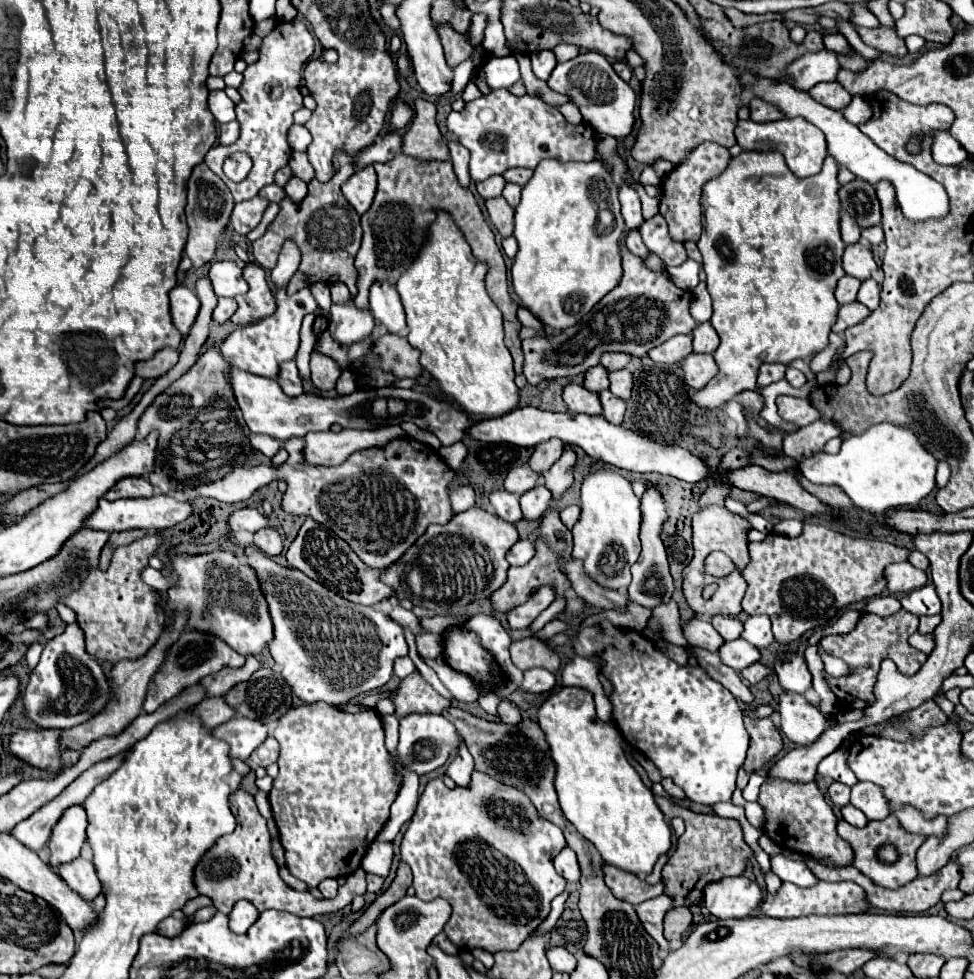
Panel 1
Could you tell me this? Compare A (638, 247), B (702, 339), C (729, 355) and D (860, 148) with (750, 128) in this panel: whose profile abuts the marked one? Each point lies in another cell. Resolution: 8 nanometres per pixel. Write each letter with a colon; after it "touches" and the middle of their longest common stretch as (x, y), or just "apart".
A: apart
B: apart
C: touches (786, 163)
D: touches (815, 127)

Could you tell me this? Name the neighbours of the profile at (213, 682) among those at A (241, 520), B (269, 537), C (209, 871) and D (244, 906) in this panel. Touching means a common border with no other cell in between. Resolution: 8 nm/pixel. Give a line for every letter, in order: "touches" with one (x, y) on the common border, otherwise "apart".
A: apart
B: apart
C: apart
D: apart

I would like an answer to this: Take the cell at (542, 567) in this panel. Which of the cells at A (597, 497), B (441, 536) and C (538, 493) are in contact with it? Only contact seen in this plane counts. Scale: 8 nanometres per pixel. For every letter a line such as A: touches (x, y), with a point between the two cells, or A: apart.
A: touches (572, 541)
B: touches (503, 584)
C: touches (543, 514)

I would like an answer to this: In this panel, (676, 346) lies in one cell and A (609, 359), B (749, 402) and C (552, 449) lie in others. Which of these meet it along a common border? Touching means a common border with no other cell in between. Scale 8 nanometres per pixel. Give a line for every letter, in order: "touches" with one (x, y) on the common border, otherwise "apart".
A: apart
B: apart
C: apart

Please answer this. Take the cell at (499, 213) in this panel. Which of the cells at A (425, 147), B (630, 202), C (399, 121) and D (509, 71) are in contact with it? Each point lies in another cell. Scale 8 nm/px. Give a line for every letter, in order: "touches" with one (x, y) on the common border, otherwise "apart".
A: apart
B: apart
C: apart
D: apart

